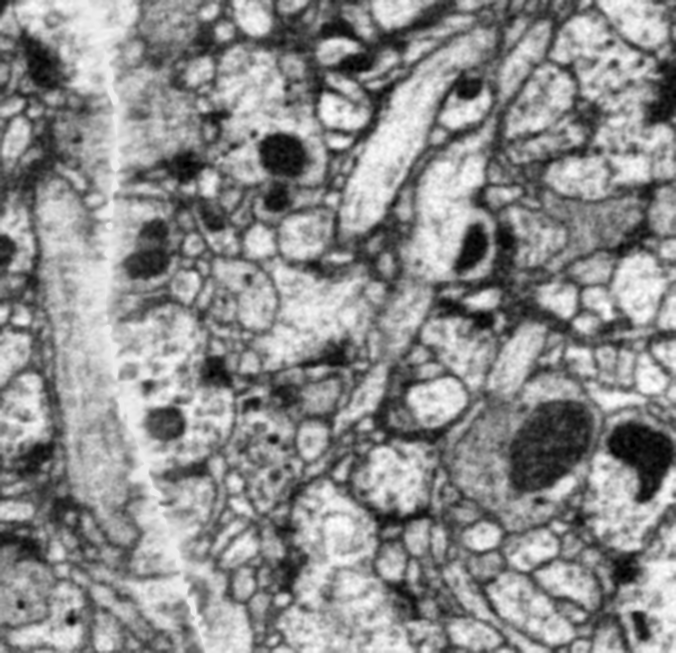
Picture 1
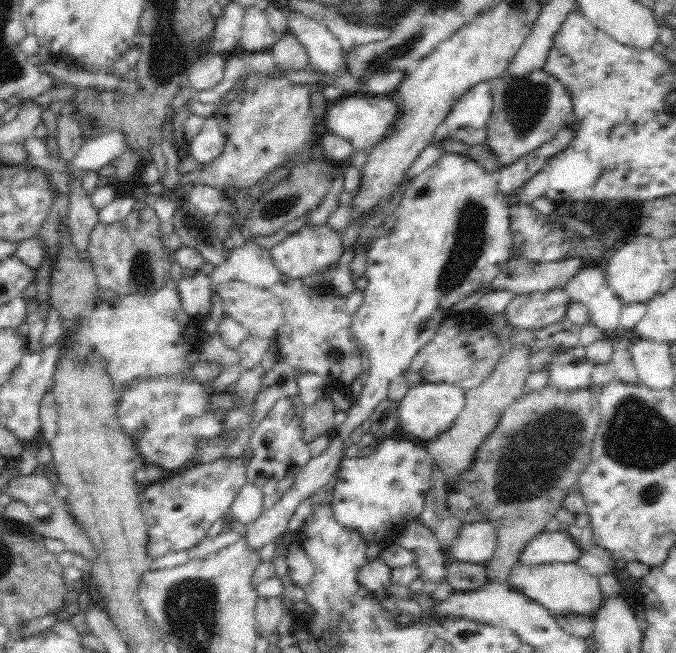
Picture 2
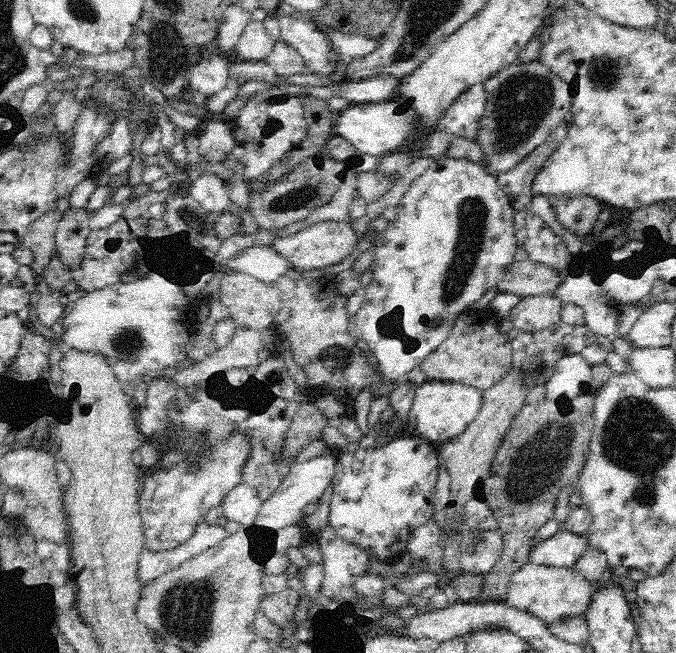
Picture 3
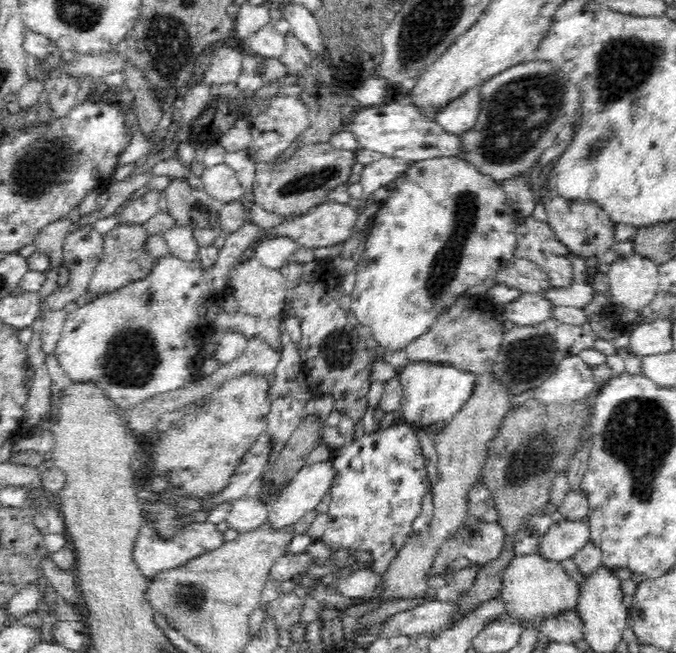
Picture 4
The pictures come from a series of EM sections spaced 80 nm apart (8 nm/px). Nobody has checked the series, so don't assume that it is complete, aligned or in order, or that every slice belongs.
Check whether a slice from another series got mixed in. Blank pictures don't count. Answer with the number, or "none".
none

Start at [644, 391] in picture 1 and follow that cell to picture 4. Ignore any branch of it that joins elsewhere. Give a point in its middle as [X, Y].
[663, 369]

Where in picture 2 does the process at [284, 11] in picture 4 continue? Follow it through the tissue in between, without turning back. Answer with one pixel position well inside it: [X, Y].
[325, 53]

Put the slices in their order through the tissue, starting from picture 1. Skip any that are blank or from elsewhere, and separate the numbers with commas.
1, 2, 3, 4

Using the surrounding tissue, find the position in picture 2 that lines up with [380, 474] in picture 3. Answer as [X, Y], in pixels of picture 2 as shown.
[374, 470]

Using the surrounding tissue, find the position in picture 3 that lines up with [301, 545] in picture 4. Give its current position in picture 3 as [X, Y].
[300, 539]

